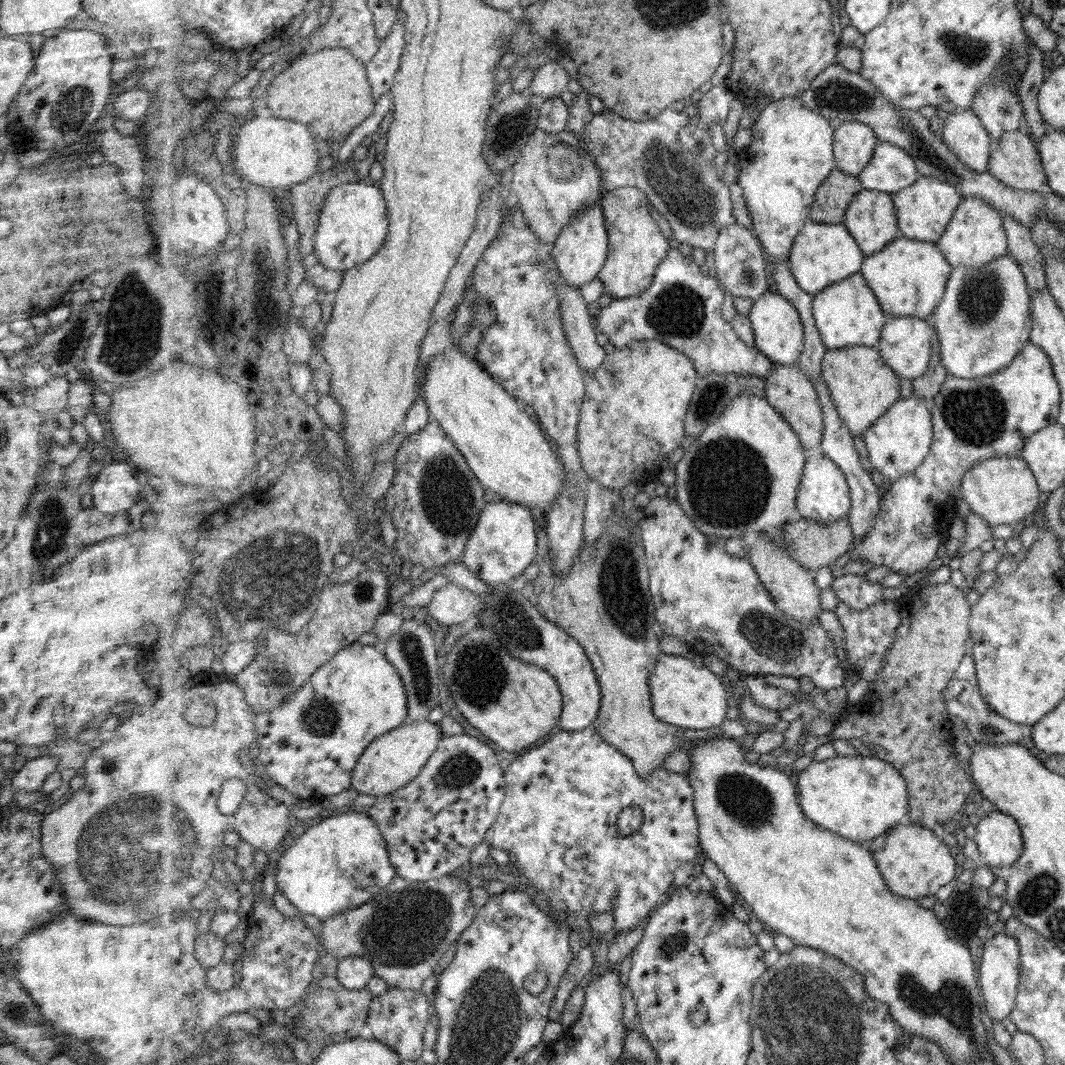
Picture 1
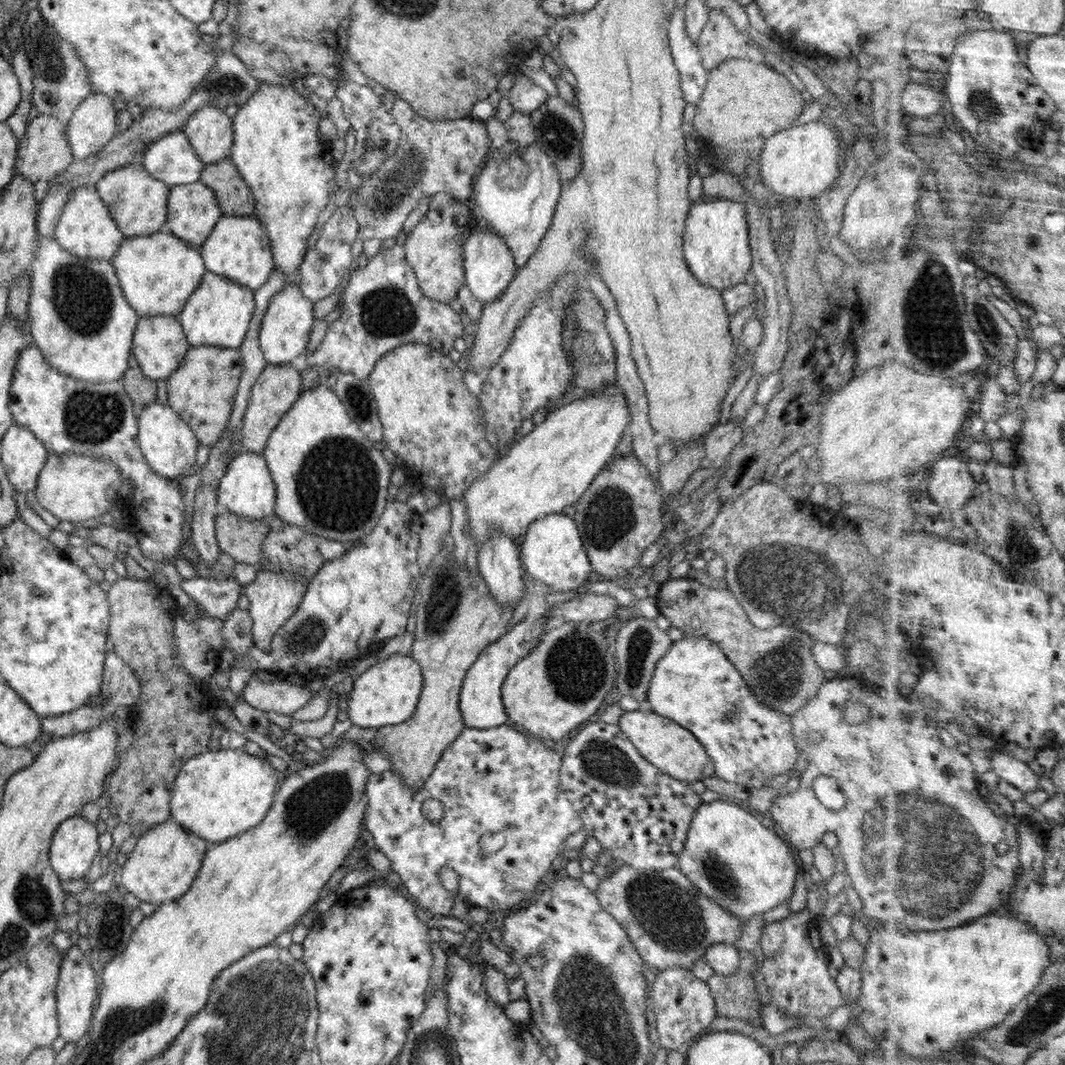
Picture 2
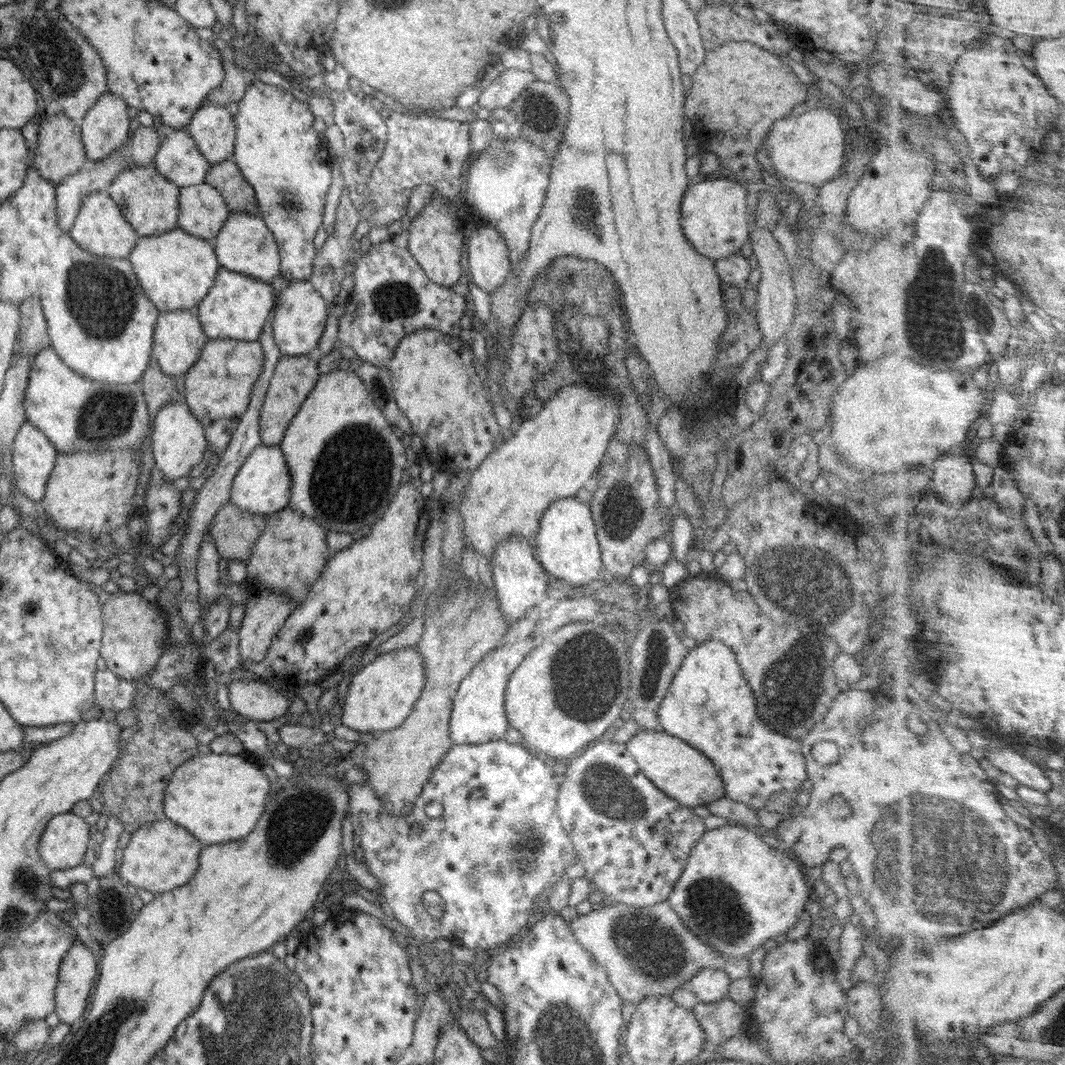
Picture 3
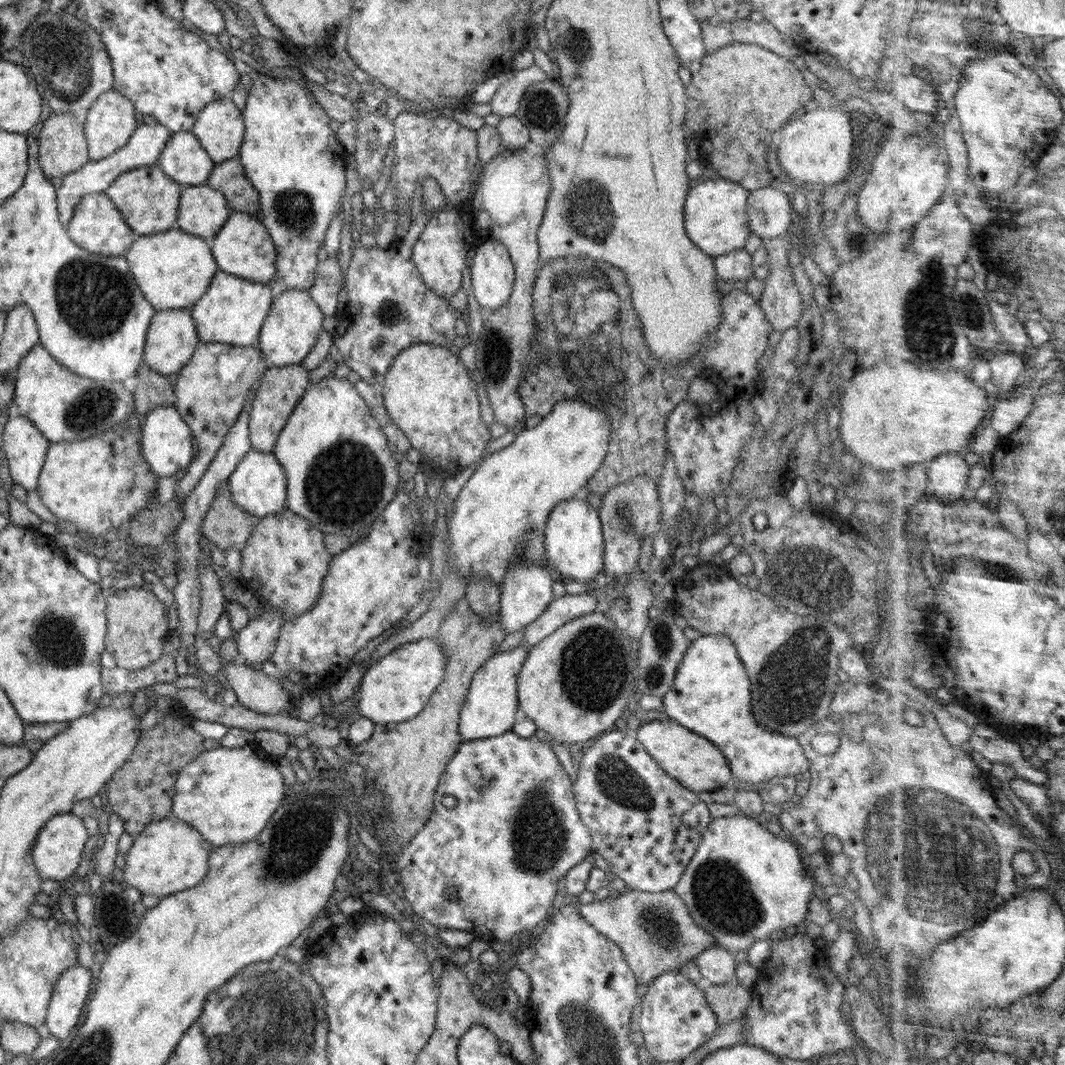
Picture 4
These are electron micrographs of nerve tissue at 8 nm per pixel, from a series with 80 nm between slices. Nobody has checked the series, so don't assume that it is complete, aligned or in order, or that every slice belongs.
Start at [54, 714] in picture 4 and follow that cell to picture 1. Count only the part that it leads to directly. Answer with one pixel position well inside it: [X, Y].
[1030, 630]

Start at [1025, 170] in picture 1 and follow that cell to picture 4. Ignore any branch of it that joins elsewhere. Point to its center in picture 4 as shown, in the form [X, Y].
[62, 146]

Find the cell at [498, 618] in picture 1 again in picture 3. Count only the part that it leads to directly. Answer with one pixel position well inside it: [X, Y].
[479, 717]

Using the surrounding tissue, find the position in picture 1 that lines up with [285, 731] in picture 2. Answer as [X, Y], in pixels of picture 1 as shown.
[784, 733]

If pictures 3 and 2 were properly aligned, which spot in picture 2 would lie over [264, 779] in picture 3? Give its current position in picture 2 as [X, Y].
[278, 772]

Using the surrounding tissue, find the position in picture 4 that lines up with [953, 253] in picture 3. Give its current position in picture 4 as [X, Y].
[952, 257]

